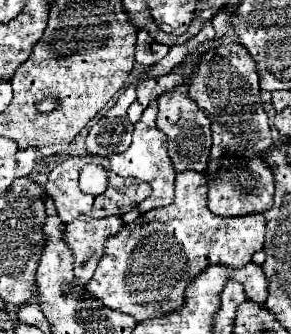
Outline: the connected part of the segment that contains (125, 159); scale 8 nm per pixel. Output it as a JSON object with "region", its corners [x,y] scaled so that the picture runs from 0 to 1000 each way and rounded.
{"region":[[[519,302],[512,320],[491,332],[485,356],[464,368],[464,392],[457,392],[457,428],[443,434],[443,446],[430,458],[388,464],[375,470],[375,506],[402,524],[464,524],[471,536],[512,548],[526,560],[526,584],[512,596],[498,596],[471,626],[485,638],[505,638],[519,626],[581,614],[595,602],[595,542],[601,542],[601,512],[588,500],[588,476],[574,464],[574,416],[560,398],[546,398],[540,374],[540,302]]]}

